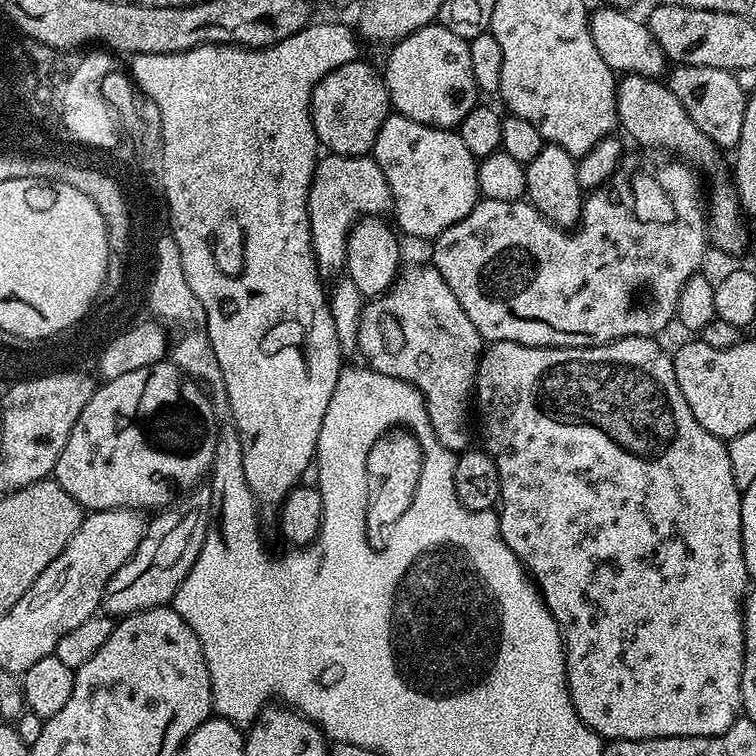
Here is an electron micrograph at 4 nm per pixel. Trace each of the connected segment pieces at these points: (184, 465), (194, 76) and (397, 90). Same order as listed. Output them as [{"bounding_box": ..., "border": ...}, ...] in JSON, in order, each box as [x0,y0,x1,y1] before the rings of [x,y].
[{"bounding_box":[54,362,217,512],"border":[[[171,362],[142,366],[142,370],[103,381],[97,387],[82,414],[78,414],[66,446],[62,446],[54,479],[88,512],[107,508],[163,510],[181,494],[193,491],[203,481],[200,479],[204,472],[205,476],[211,473],[217,442],[216,420],[208,392]]]},{"bounding_box":[130,23,362,506],"border":[[[309,23],[308,27],[303,28],[302,31],[295,32],[293,36],[287,36],[284,40],[278,41],[277,44],[269,44],[267,48],[242,48],[234,44],[207,44],[206,46],[198,46],[197,48],[191,48],[185,52],[175,52],[174,54],[142,54],[141,56],[133,56],[130,60],[130,63],[132,63],[130,76],[135,83],[135,87],[141,93],[145,92],[146,95],[144,96],[157,106],[157,114],[160,115],[161,142],[164,145],[162,146],[158,164],[161,180],[159,180],[159,183],[162,185],[163,196],[168,204],[170,235],[174,242],[178,244],[178,251],[182,258],[182,268],[186,274],[186,282],[190,284],[191,290],[194,290],[195,297],[202,302],[202,310],[206,310],[206,326],[208,327],[210,346],[214,346],[214,358],[218,358],[218,365],[221,366],[222,375],[226,380],[226,391],[230,398],[230,407],[233,411],[234,422],[237,423],[240,441],[242,442],[242,470],[246,474],[248,488],[261,505],[273,504],[273,506],[279,506],[283,504],[285,498],[290,494],[290,490],[300,484],[300,475],[306,470],[306,466],[310,466],[314,461],[318,434],[322,430],[322,418],[326,418],[326,406],[330,406],[330,398],[334,398],[334,386],[338,386],[338,378],[342,367],[342,361],[340,361],[342,353],[338,342],[338,333],[334,330],[334,318],[330,314],[330,306],[328,305],[329,293],[326,291],[326,284],[321,277],[320,269],[316,266],[316,255],[312,249],[312,235],[310,234],[310,218],[308,217],[308,195],[310,194],[310,186],[318,163],[316,151],[321,151],[322,148],[320,141],[316,138],[314,122],[312,121],[312,92],[316,89],[316,83],[322,78],[326,78],[326,74],[338,70],[338,66],[346,66],[350,62],[357,60],[361,55],[360,47],[362,47],[362,44],[358,39],[357,33],[353,29],[351,32],[344,24],[316,23]]]},{"bounding_box":[382,22,478,129],"border":[[[438,22],[427,24],[422,30],[410,34],[406,39],[391,45],[388,61],[382,67],[384,84],[388,88],[388,99],[391,107],[399,115],[410,118],[414,122],[428,124],[432,128],[455,129],[470,114],[470,110],[478,103],[478,89],[474,82],[474,70],[470,68],[470,50],[468,41],[458,38],[458,34],[450,34]]]}]

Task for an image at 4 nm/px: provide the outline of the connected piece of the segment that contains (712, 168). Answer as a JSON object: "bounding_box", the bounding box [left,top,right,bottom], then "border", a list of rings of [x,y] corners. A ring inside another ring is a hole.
{"bounding_box":[616,75,748,252],"border":[[[621,75],[616,86],[616,119],[622,132],[624,128],[625,137],[628,135],[630,139],[637,140],[644,148],[672,152],[668,154],[687,162],[705,177],[712,176],[712,189],[706,192],[706,219],[711,247],[721,248],[724,252],[742,251],[748,244],[748,228],[744,225],[746,216],[736,197],[736,185],[732,183],[726,168],[724,172],[720,165],[721,153],[714,141],[694,126],[694,118],[686,114],[682,102],[674,98],[667,83],[651,76]]]}

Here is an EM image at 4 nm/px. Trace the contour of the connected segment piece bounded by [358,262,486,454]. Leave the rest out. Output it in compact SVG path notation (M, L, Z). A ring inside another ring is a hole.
M425 262L425 264L416 264L413 268L407 268L405 267L397 275L396 283L388 291L383 292L380 296L371 297L365 303L360 315L360 325L358 326L358 352L359 355L368 356L368 360L366 360L367 367L372 368L376 372L386 374L390 378L398 378L402 382L410 382L424 395L426 410L430 414L430 426L434 426L434 434L438 438L438 442L442 442L442 446L446 446L453 454L459 454L473 443L472 432L468 429L468 408L470 412L470 401L473 399L476 386L476 368L480 364L480 358L486 347L486 341L484 337L478 334L474 322L470 322L470 318L466 318L466 310L462 310L458 298L454 298L454 290L450 290L450 286L446 286L446 278L442 278L442 274L435 266Z

